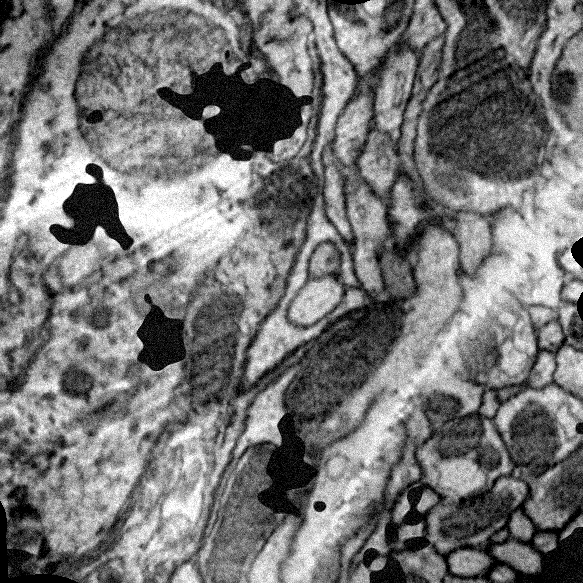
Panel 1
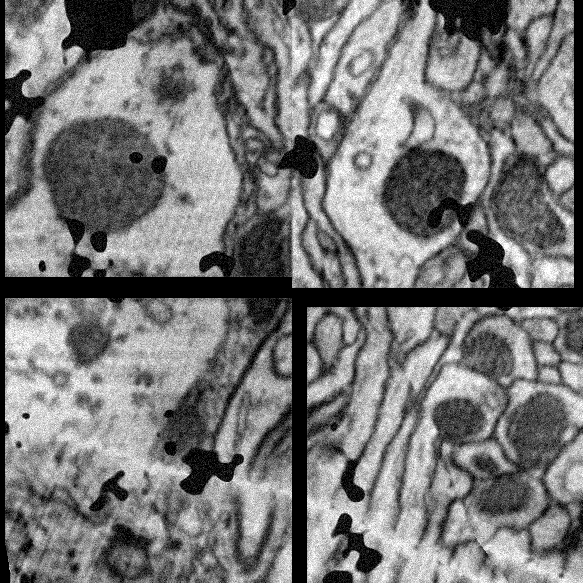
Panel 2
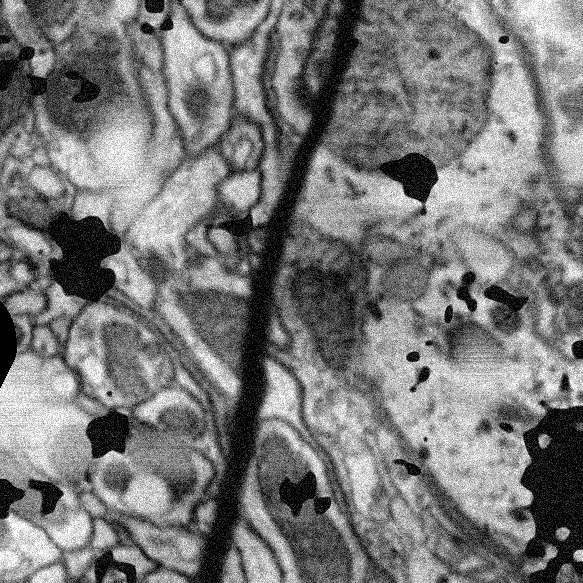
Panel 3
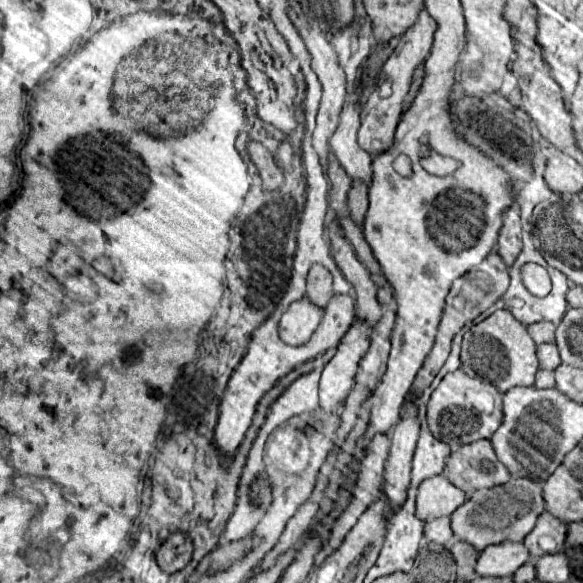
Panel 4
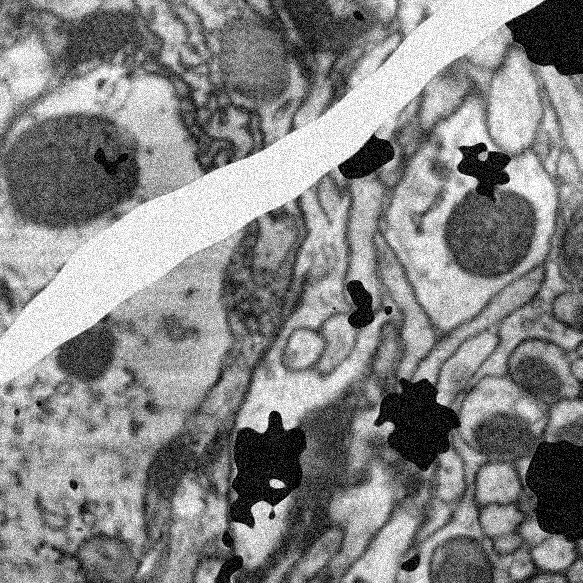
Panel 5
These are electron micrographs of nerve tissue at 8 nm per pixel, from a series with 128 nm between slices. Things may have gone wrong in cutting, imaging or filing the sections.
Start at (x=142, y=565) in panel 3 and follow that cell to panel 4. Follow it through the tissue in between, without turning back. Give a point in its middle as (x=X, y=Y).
(x=552, y=569)

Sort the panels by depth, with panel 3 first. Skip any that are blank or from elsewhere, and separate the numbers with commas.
3, 1, 4, 2, 5

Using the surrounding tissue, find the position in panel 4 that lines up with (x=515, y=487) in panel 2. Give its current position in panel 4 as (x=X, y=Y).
(x=522, y=495)

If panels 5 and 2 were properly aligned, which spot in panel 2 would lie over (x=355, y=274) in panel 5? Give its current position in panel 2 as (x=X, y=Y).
(x=315, y=277)

